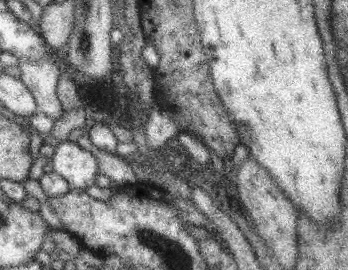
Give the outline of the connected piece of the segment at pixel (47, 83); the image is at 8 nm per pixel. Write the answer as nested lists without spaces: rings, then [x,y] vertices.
[[[51,60],[19,61],[20,79],[35,98],[38,111],[49,118],[61,119],[64,114],[62,103],[57,97],[57,80],[64,76],[64,70]]]

